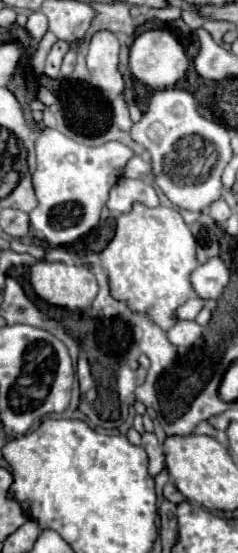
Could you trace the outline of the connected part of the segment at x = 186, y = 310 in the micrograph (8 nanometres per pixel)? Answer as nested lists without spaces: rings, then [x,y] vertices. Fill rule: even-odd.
[[[190,298],[186,304],[182,304],[182,306],[176,310],[176,318],[178,318],[178,320],[194,320],[202,306],[204,306],[204,302],[200,302],[200,298]]]

